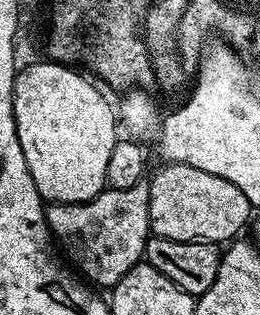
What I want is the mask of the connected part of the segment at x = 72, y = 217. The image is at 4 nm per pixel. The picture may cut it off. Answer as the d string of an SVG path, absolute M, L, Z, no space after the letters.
M142 182L127 190L106 187L98 196L82 204L50 203L46 207L45 217L54 241L67 260L69 255L68 263L90 285L111 290L127 270L142 263L145 244L151 235L147 219L148 195L148 183Z

